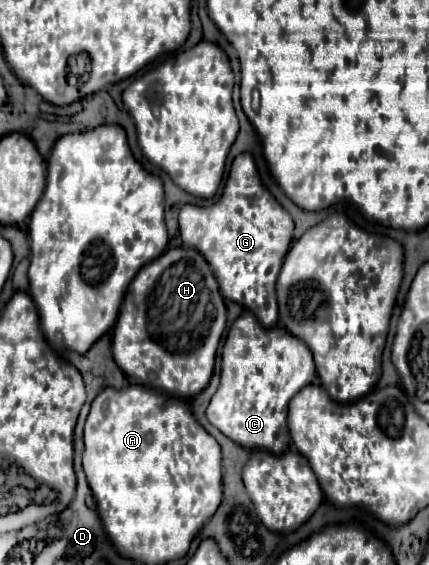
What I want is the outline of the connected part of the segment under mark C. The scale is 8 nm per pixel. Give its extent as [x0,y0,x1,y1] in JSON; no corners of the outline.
[207,311,315,455]

